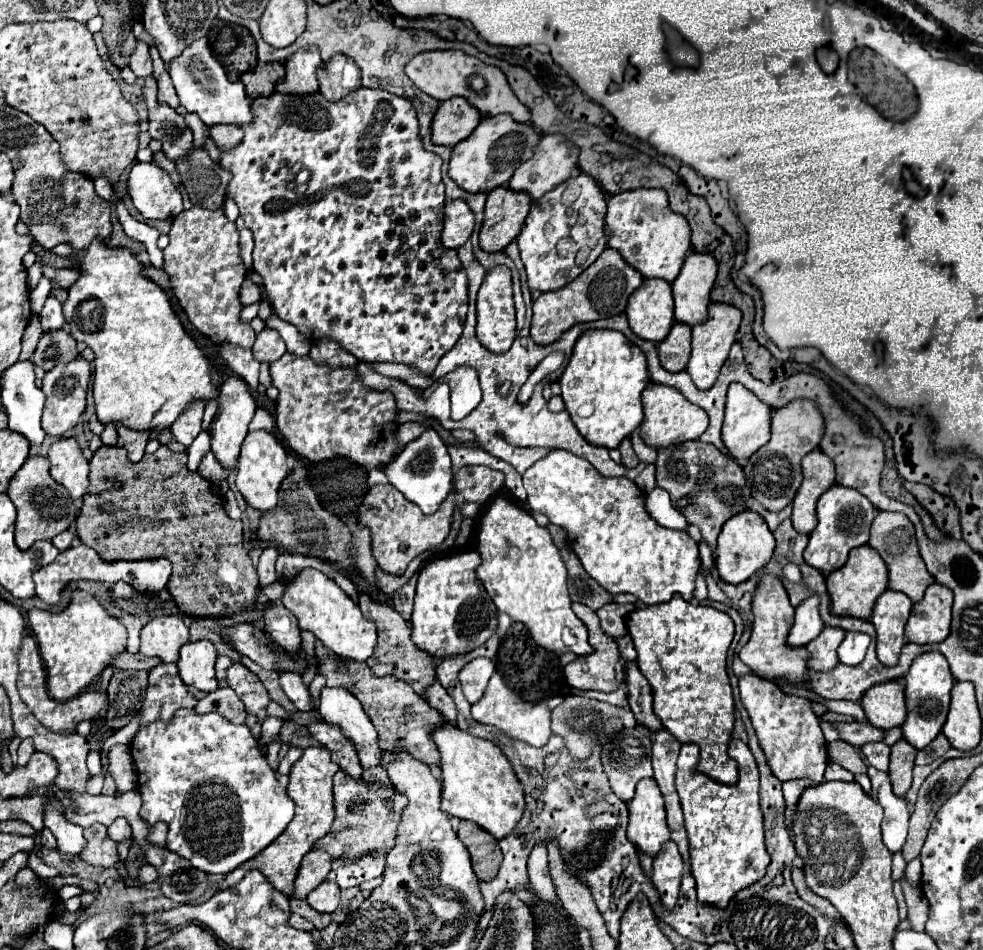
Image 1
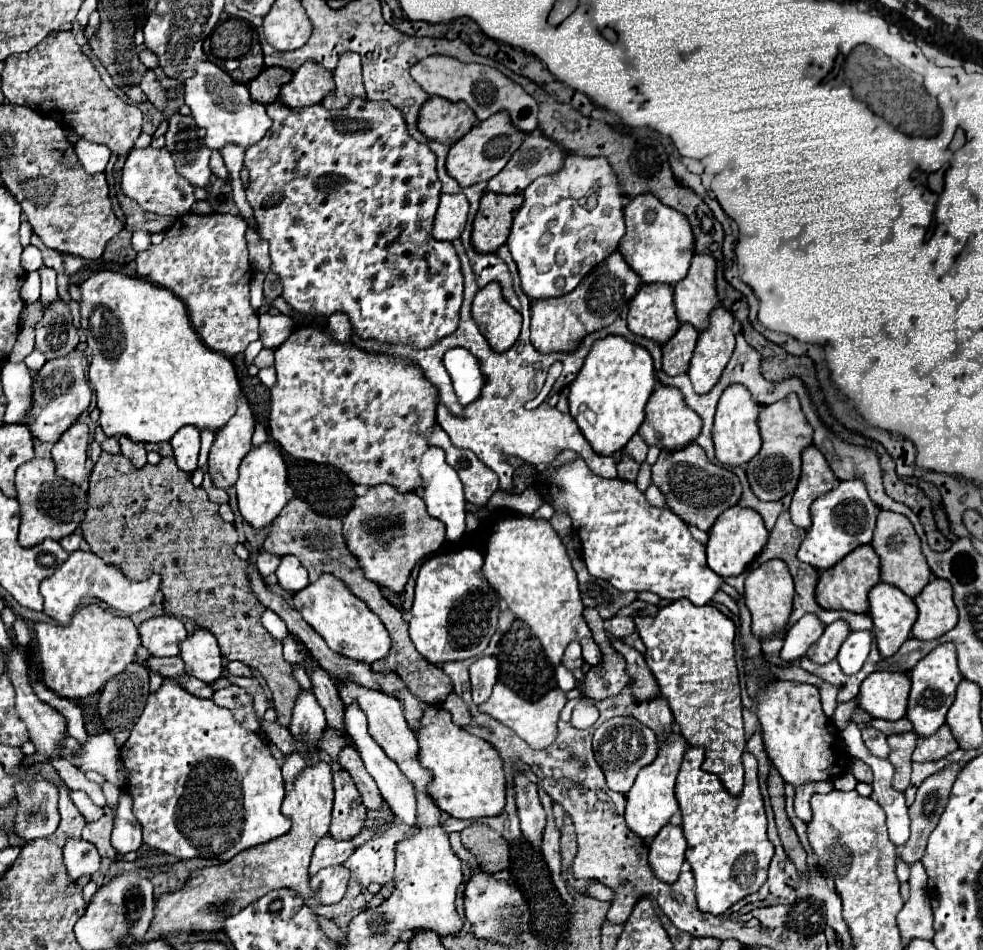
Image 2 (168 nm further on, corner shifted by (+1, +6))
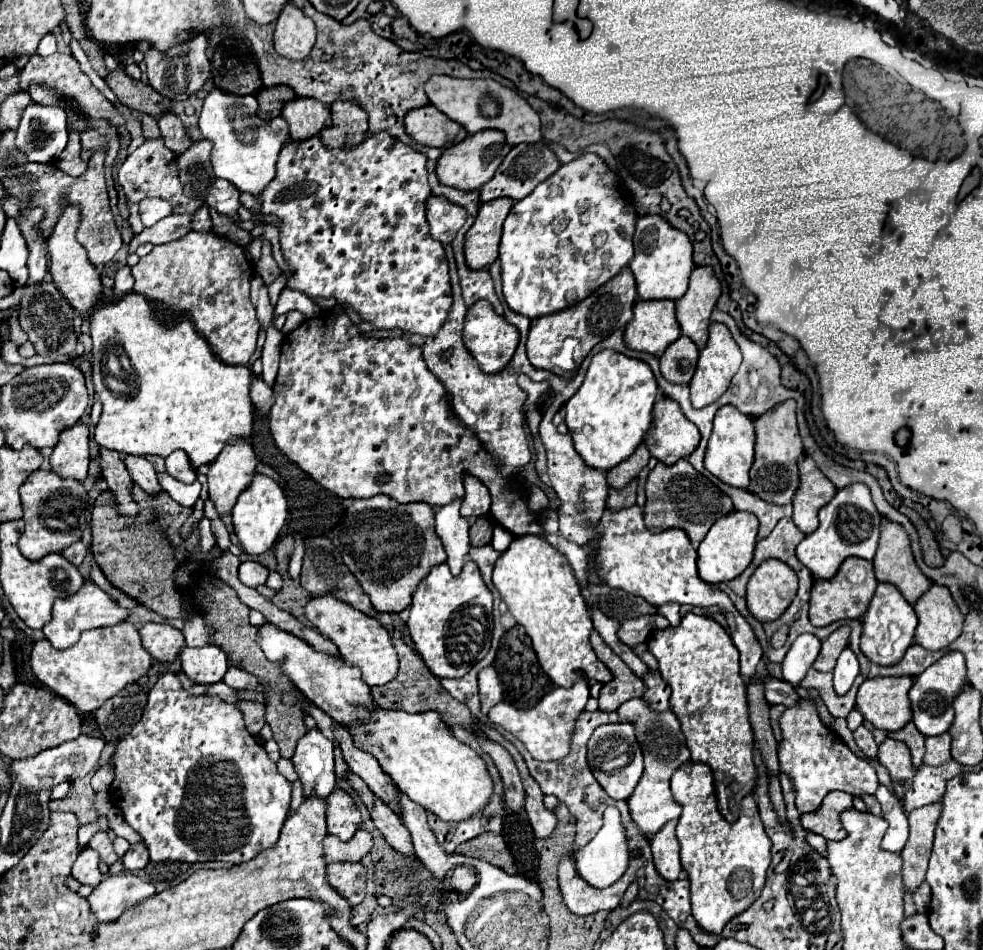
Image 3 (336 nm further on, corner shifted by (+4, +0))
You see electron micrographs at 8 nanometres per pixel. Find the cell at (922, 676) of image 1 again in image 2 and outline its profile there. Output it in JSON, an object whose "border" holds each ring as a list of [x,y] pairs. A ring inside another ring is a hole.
{"border":[[[950,644],[936,646],[926,658],[922,658],[910,670],[910,680],[912,680],[912,690],[910,690],[910,698],[908,698],[906,718],[912,722],[914,732],[918,736],[930,736],[944,724],[946,712],[952,706],[952,700],[956,694],[956,686],[962,680],[962,674],[956,664],[954,646],[950,646]]]}

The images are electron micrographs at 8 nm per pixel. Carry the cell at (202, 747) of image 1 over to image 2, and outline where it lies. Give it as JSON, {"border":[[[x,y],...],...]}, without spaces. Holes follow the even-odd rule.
{"border":[[[164,680],[164,684],[160,686],[160,690],[156,694],[152,694],[148,698],[148,704],[140,716],[140,720],[136,722],[136,726],[132,728],[130,732],[130,738],[126,740],[126,744],[122,746],[122,760],[124,760],[124,766],[126,770],[130,772],[130,778],[128,778],[128,794],[132,796],[134,800],[134,806],[132,806],[132,812],[136,816],[136,820],[140,822],[142,830],[144,830],[144,842],[150,844],[152,848],[158,848],[166,854],[172,854],[180,860],[184,858],[216,858],[218,862],[226,862],[230,858],[234,858],[236,854],[240,854],[242,850],[248,850],[252,846],[258,846],[258,844],[264,844],[264,842],[270,842],[282,834],[286,834],[290,830],[290,818],[282,814],[280,806],[282,806],[282,798],[286,794],[284,790],[284,780],[282,780],[282,772],[280,772],[280,764],[274,760],[274,756],[270,754],[268,750],[268,744],[254,732],[250,730],[244,730],[230,714],[230,710],[226,708],[218,708],[212,700],[202,700],[202,698],[196,698],[192,694],[186,694],[186,690],[182,690],[178,684],[174,684],[172,680]]]}

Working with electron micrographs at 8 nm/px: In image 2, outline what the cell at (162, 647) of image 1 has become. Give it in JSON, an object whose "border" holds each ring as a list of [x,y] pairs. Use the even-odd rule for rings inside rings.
{"border":[[[162,614],[142,622],[138,632],[142,638],[142,646],[152,656],[178,656],[178,644],[188,636],[184,624],[170,614]]]}

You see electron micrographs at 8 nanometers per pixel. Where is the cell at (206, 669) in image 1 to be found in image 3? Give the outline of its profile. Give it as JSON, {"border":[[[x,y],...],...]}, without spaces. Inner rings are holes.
{"border":[[[185,646],[179,658],[183,672],[197,684],[221,682],[229,668],[227,654],[219,646],[203,646],[203,648]]]}

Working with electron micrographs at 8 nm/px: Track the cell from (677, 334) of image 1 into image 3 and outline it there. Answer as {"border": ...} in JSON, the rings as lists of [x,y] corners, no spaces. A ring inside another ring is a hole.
{"border":[[[679,336],[661,356],[661,374],[675,384],[689,384],[697,368],[699,350],[691,338]]]}

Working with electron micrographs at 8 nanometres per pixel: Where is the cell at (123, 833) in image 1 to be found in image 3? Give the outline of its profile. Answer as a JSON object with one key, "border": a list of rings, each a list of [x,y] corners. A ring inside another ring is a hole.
{"border":[[[133,844],[123,858],[123,866],[127,870],[139,870],[139,868],[145,868],[147,864],[149,864],[149,852],[143,844]]]}

